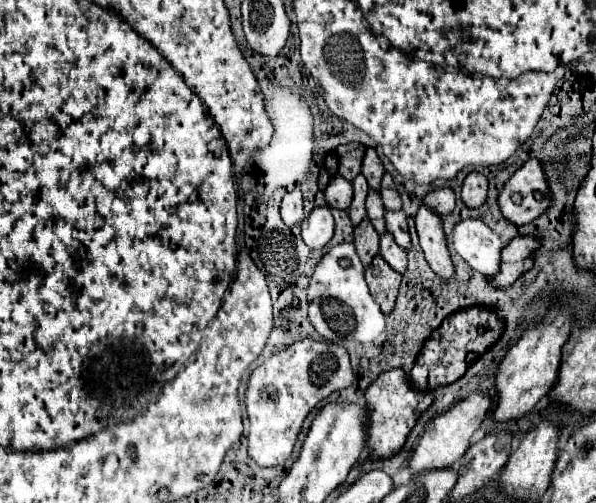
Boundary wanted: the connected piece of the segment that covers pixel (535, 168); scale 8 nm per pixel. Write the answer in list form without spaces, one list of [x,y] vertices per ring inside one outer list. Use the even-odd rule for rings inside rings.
[[[528,159],[506,183],[498,197],[500,209],[514,225],[524,225],[538,219],[552,205],[550,187],[540,159]],[[520,193],[522,201],[516,203],[514,195]]]

